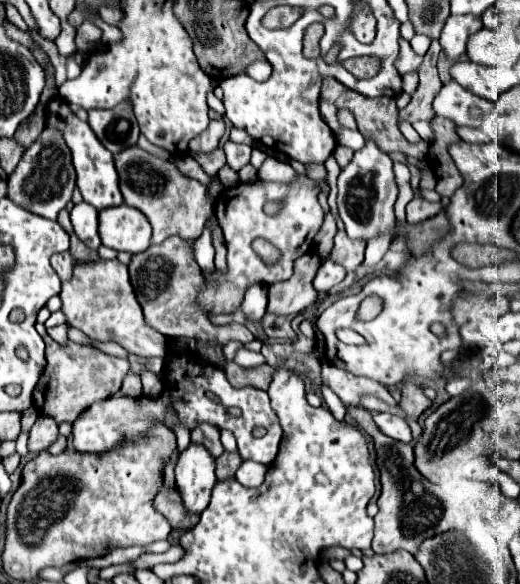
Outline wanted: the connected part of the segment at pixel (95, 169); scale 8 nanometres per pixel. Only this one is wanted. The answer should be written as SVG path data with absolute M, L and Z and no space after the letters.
M52 100L46 106L46 124L62 130L64 140L72 152L72 162L78 174L78 188L88 204L92 204L96 210L104 210L110 206L120 206L122 204L122 194L118 190L118 174L114 168L114 156L100 144L88 122L82 122L64 100Z

